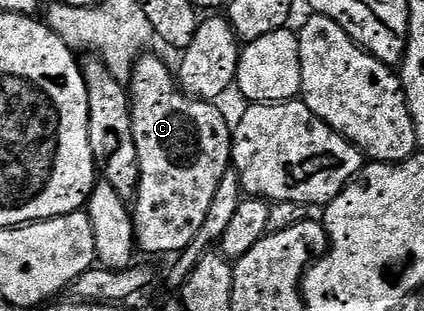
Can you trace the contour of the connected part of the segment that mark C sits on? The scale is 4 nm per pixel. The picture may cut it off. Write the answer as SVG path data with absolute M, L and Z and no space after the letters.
M151 52L141 57L130 82L132 100L132 123L134 124L134 144L138 148L140 184L134 199L134 221L136 224L136 244L148 254L179 255L181 250L198 236L206 212L214 200L218 180L230 168L232 160L232 131L230 122L224 119L219 105L202 98L185 94L178 85L177 75L160 58Z

